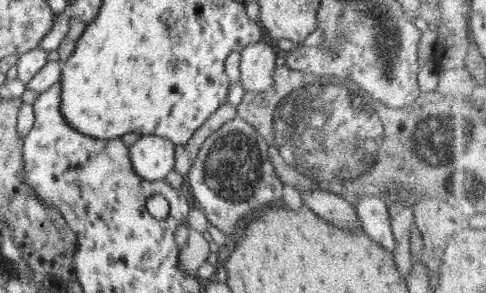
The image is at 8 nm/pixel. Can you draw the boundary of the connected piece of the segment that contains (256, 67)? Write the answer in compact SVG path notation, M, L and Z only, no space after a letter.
M260 40L246 45L240 53L240 84L248 92L265 92L273 86L273 70L280 53L272 49L272 42Z

